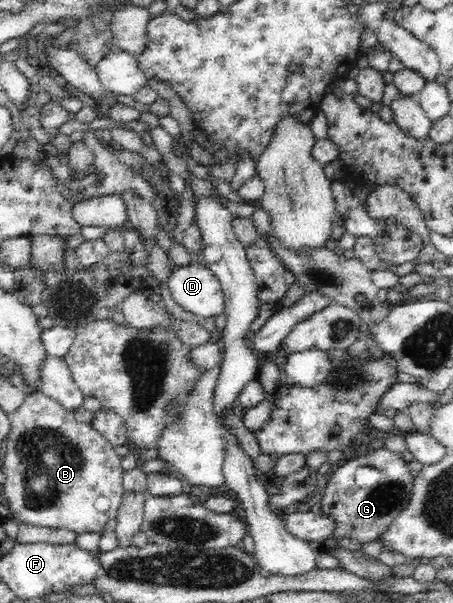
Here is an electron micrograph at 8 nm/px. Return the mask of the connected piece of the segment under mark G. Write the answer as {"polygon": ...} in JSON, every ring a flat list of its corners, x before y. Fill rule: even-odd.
{"polygon":[[384,447,369,451,366,455,353,457,330,477,323,492,321,502,323,512,337,525,330,542,340,539,357,539,361,544,378,540,393,524,393,519,407,508,413,492,415,476,411,474,409,463,401,453,391,452],[359,468,371,468,379,472,379,480,373,486,359,486,355,474]]}

